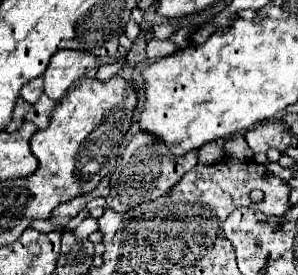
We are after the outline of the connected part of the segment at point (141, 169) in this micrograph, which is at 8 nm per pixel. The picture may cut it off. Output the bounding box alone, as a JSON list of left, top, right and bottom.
[106,132,198,212]

